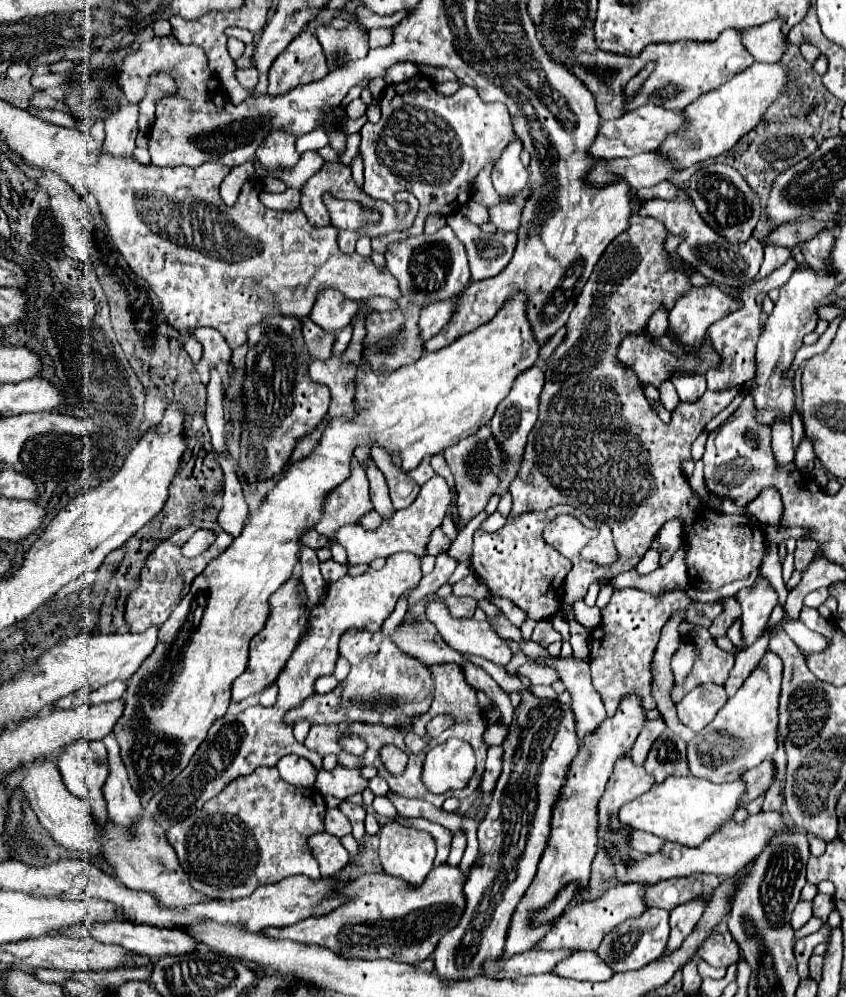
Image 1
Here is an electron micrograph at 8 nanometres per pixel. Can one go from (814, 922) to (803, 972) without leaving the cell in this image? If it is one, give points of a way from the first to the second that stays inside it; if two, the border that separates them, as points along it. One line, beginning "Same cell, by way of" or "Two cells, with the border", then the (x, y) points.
Two cells, with the border (796, 941), (812, 933), (816, 933), (816, 931), (819, 931), (825, 923)

